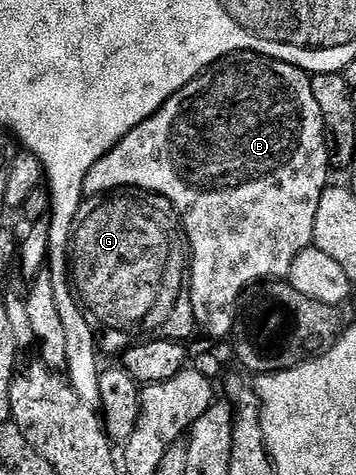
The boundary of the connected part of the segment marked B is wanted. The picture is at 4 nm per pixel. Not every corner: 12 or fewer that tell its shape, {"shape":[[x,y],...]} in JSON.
{"shape":[[227,54],[90,172],[162,196],[195,325],[287,279],[330,185],[307,70]]}

